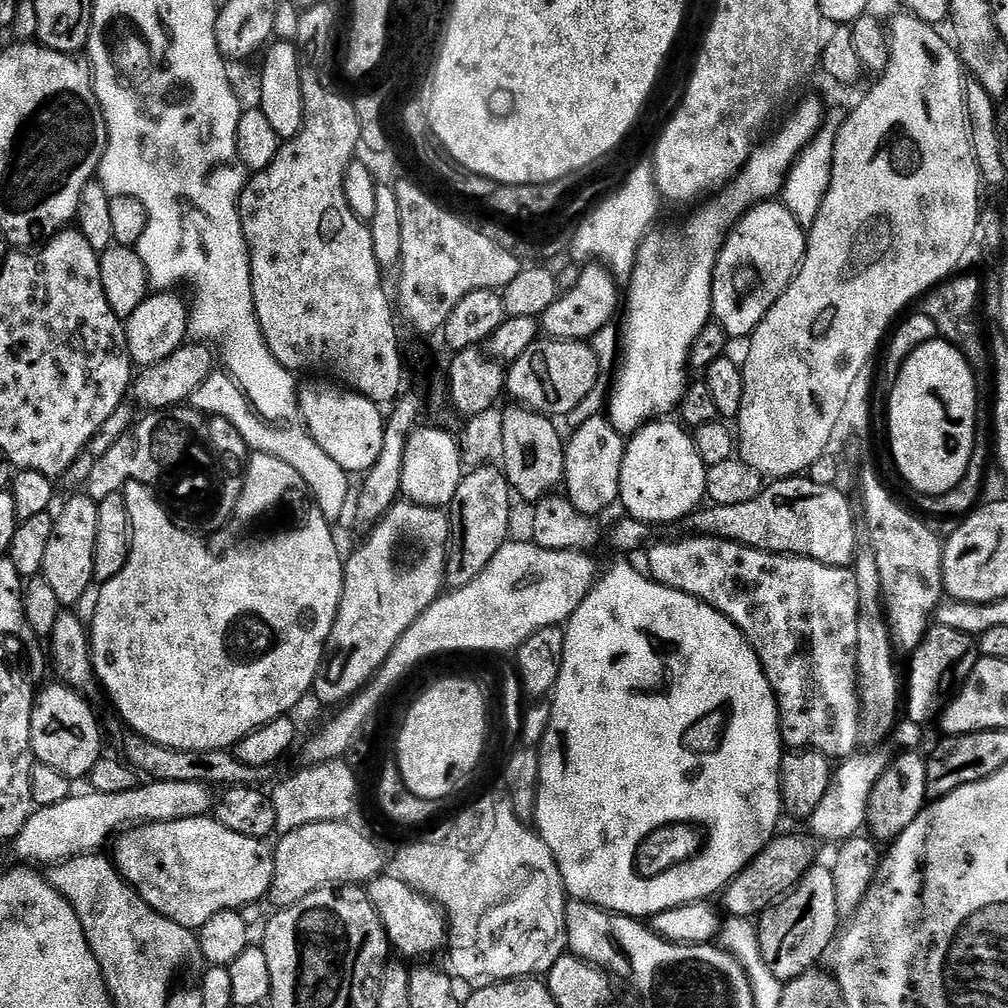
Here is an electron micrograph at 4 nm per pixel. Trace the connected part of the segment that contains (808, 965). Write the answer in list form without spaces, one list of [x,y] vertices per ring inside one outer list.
[[[813,864],[788,895],[780,897],[758,917],[762,958],[770,966],[770,974],[782,982],[797,980],[813,971],[824,951],[828,947],[829,951],[837,939],[836,923],[841,923],[842,917],[834,898],[834,874],[831,867],[823,868],[822,864]]]

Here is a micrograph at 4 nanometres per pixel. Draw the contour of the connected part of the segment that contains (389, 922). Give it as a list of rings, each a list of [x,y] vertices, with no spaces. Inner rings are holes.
[[[381,874],[375,880],[367,881],[366,891],[374,910],[380,916],[380,921],[384,924],[389,945],[395,951],[397,948],[401,957],[420,956],[445,943],[446,920],[440,909],[421,892],[414,891],[399,875]]]

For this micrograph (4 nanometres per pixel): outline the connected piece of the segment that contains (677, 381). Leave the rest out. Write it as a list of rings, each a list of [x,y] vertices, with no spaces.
[[[804,102],[804,112],[794,112],[791,115],[792,122],[776,137],[773,138],[769,144],[764,144],[759,148],[759,146],[753,147],[748,154],[748,160],[745,161],[743,168],[740,169],[734,176],[727,181],[726,186],[721,187],[716,197],[713,198],[709,204],[704,204],[688,221],[685,222],[681,228],[664,228],[659,232],[659,230],[653,230],[645,236],[644,241],[640,243],[640,249],[636,255],[636,264],[633,265],[630,275],[627,277],[628,280],[628,305],[623,305],[622,308],[622,320],[624,316],[624,357],[620,360],[620,373],[616,376],[616,385],[612,388],[612,401],[607,401],[606,404],[606,416],[608,420],[611,421],[611,425],[617,429],[621,434],[635,434],[644,427],[645,424],[649,422],[659,421],[667,412],[675,413],[680,407],[680,399],[684,396],[684,389],[689,383],[690,377],[688,377],[688,372],[690,373],[689,356],[691,354],[691,347],[694,346],[694,340],[698,338],[698,334],[702,333],[703,328],[710,321],[712,316],[712,272],[716,269],[716,263],[720,257],[720,252],[724,248],[724,243],[728,241],[728,235],[735,228],[736,224],[740,220],[741,216],[752,208],[756,204],[763,204],[765,202],[771,201],[772,196],[781,191],[784,186],[784,180],[788,177],[788,172],[792,169],[792,165],[796,163],[796,159],[800,157],[800,153],[803,152],[805,146],[811,142],[812,137],[815,136],[816,132],[819,130],[822,123],[822,108],[814,104],[814,102]]]

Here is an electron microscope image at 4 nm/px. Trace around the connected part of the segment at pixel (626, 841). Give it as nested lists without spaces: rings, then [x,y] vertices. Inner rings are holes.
[[[628,564],[614,565],[605,576],[603,573],[597,579],[588,597],[581,602],[564,628],[564,661],[550,696],[548,729],[538,745],[540,788],[536,791],[534,828],[546,842],[550,854],[554,854],[564,891],[573,901],[595,904],[606,912],[621,916],[651,918],[683,904],[711,901],[712,895],[715,892],[716,895],[723,893],[732,879],[777,835],[776,827],[782,817],[782,741],[776,696],[747,638],[712,605],[703,604],[685,592],[667,588],[665,584],[657,584],[641,572]],[[694,822],[702,822],[712,828],[712,844],[708,844],[708,852],[694,862],[681,859],[681,864],[664,872],[664,836],[660,831],[667,824],[690,826]]]

